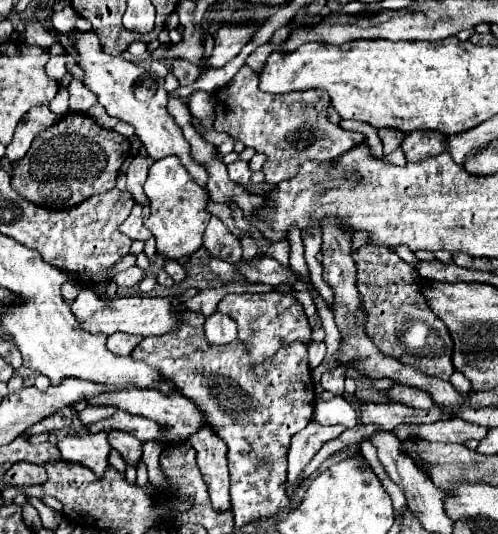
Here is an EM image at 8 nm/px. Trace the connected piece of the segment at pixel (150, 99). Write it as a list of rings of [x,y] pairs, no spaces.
[[[74,29],[74,31],[66,33],[66,39],[78,53],[78,67],[84,71],[84,79],[82,79],[84,87],[98,95],[98,101],[100,101],[100,105],[104,105],[108,115],[134,125],[136,135],[142,139],[148,155],[152,159],[162,159],[166,155],[180,157],[180,161],[192,175],[192,179],[196,179],[198,185],[206,187],[208,175],[206,175],[204,167],[192,161],[188,141],[184,139],[180,127],[174,123],[174,119],[166,111],[168,93],[164,89],[164,79],[140,65],[134,65],[132,61],[126,61],[122,55],[114,57],[114,55],[104,53],[104,49],[100,49],[100,39],[96,39],[96,35],[92,35],[92,31],[78,33]]]

